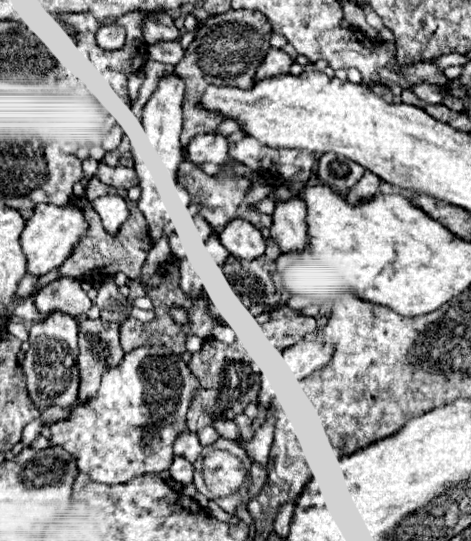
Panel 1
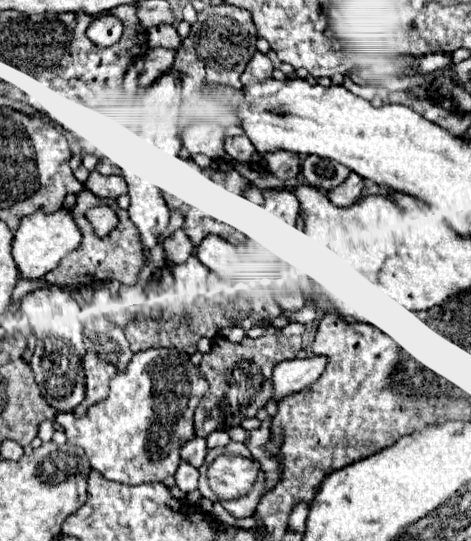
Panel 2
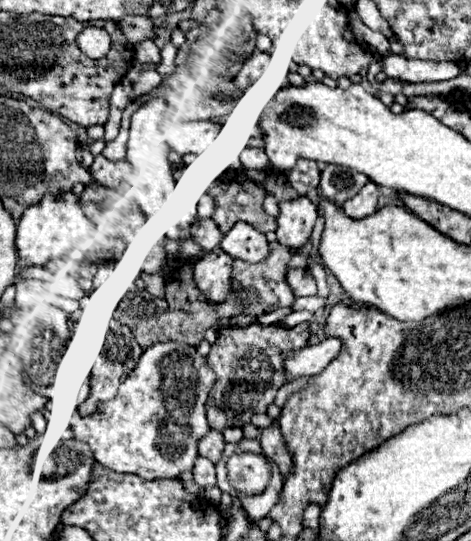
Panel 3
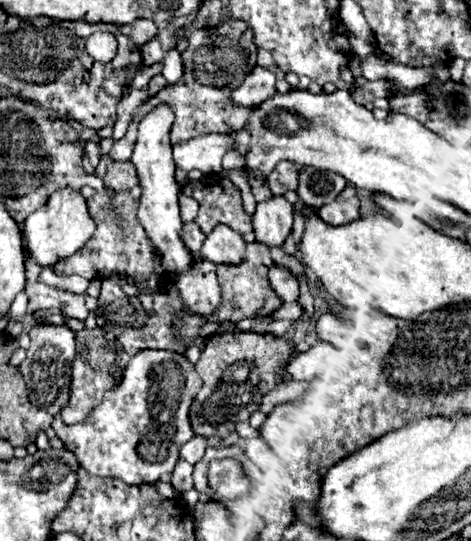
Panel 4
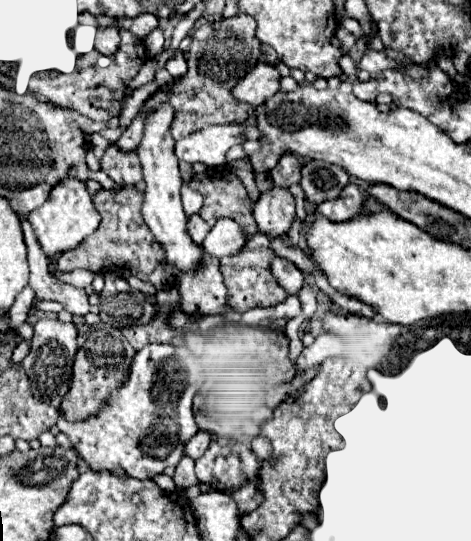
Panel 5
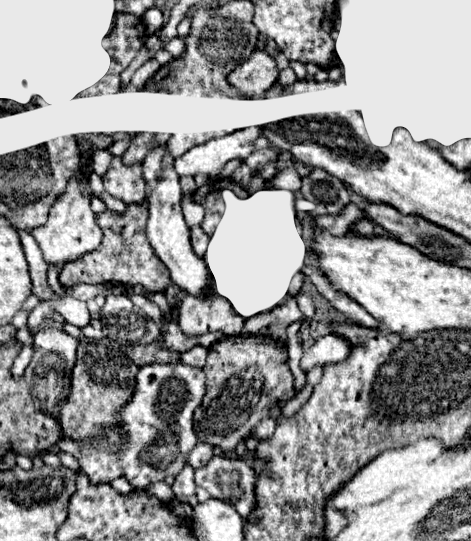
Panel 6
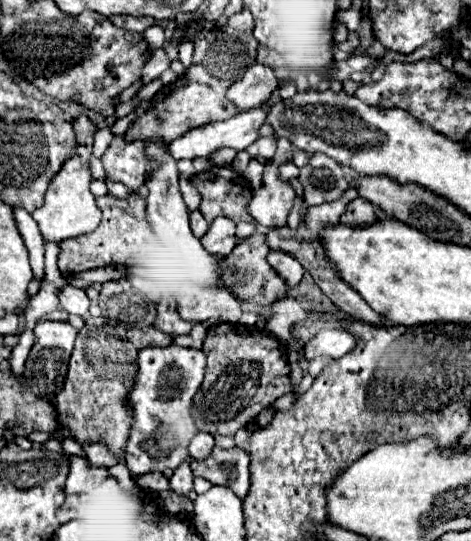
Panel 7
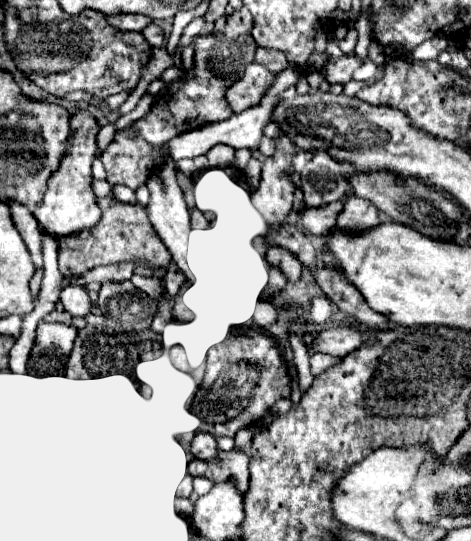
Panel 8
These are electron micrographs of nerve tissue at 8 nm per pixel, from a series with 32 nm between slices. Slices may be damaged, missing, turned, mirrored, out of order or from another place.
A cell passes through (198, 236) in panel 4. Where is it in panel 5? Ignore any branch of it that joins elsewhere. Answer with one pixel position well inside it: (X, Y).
(198, 230)

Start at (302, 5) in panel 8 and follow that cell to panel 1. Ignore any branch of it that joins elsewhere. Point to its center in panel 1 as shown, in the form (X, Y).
(299, 3)

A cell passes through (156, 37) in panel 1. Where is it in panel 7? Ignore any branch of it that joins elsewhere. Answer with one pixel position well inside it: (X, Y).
(138, 25)

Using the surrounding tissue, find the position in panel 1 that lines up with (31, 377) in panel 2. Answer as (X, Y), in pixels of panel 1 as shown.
(22, 378)

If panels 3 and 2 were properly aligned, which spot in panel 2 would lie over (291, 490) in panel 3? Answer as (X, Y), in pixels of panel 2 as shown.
(279, 492)

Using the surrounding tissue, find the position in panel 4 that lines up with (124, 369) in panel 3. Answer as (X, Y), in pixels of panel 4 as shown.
(109, 375)

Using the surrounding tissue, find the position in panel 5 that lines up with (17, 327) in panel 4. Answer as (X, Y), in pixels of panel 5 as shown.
(20, 321)

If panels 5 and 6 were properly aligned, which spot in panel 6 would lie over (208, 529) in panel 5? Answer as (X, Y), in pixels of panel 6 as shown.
(209, 539)

